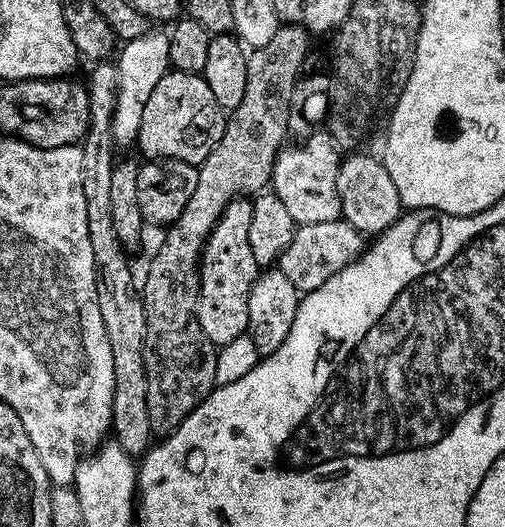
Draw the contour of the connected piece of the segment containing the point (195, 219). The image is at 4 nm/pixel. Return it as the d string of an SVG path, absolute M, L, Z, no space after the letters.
M281 25L278 26L275 37L271 37L271 41L267 41L267 45L252 48L247 55L247 89L243 89L243 101L239 101L239 105L232 108L228 112L225 128L223 129L223 137L219 137L219 141L215 145L215 149L211 149L211 153L207 153L207 157L197 167L199 173L199 182L195 184L195 193L191 193L191 201L187 201L187 209L183 209L183 213L179 213L179 217L173 223L169 224L164 232L165 240L161 243L161 248L153 255L153 260L149 263L149 268L145 271L145 287L140 288L139 294L145 301L145 312L147 313L147 337L145 338L145 372L147 373L147 417L151 417L151 429L154 436L164 437L173 432L184 419L198 407L207 396L213 392L213 388L218 386L215 377L215 365L217 364L218 348L207 337L207 333L203 333L203 329L194 325L195 316L197 314L197 296L201 293L201 273L199 264L201 262L201 252L205 249L205 242L208 241L209 235L215 229L215 225L219 221L219 217L227 209L227 205L233 199L242 197L252 197L268 188L273 177L273 166L277 160L277 155L282 147L286 146L287 139L285 135L290 134L289 130L289 106L291 105L291 93L295 89L297 80L303 74L301 66L305 63L305 54L309 51L309 42L311 36L304 27L300 25Z

